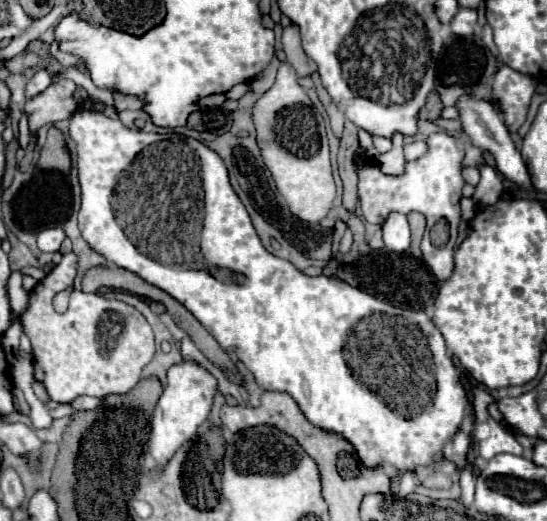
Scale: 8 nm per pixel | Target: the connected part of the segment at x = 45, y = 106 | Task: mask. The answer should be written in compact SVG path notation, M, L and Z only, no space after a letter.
M61 80L57 84L51 84L43 94L35 96L25 104L25 114L29 118L29 132L39 130L45 124L67 120L73 114L73 92L75 82Z

